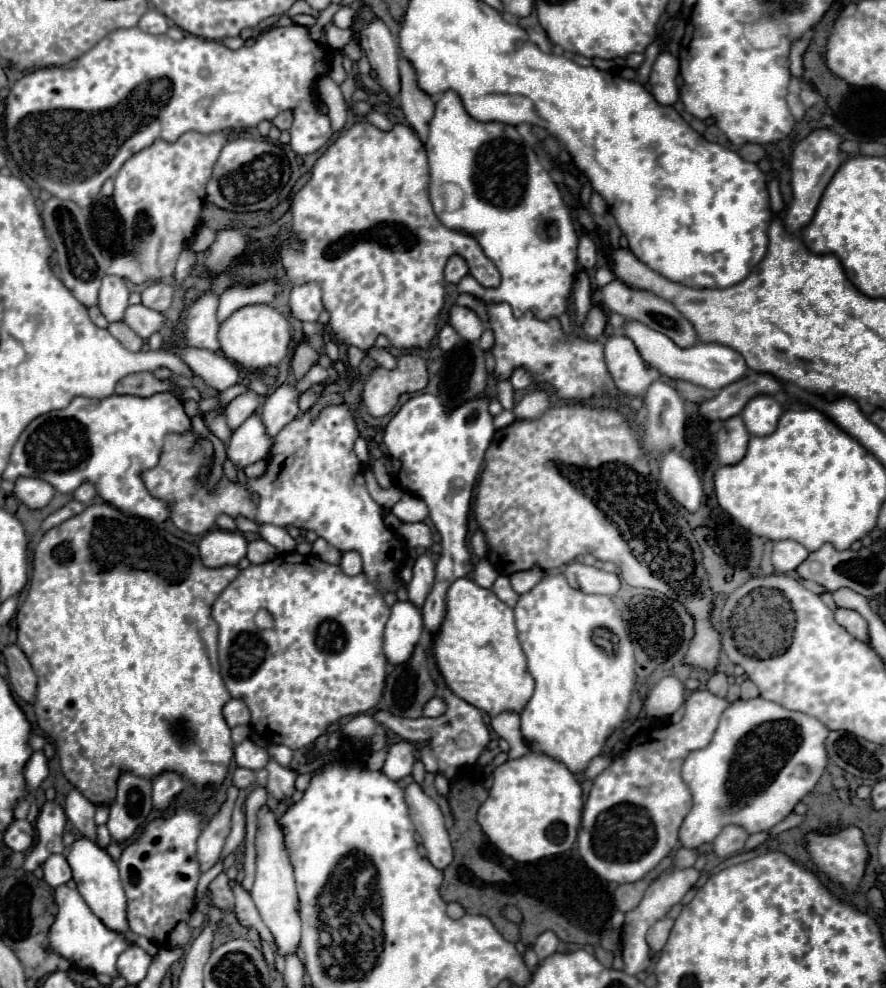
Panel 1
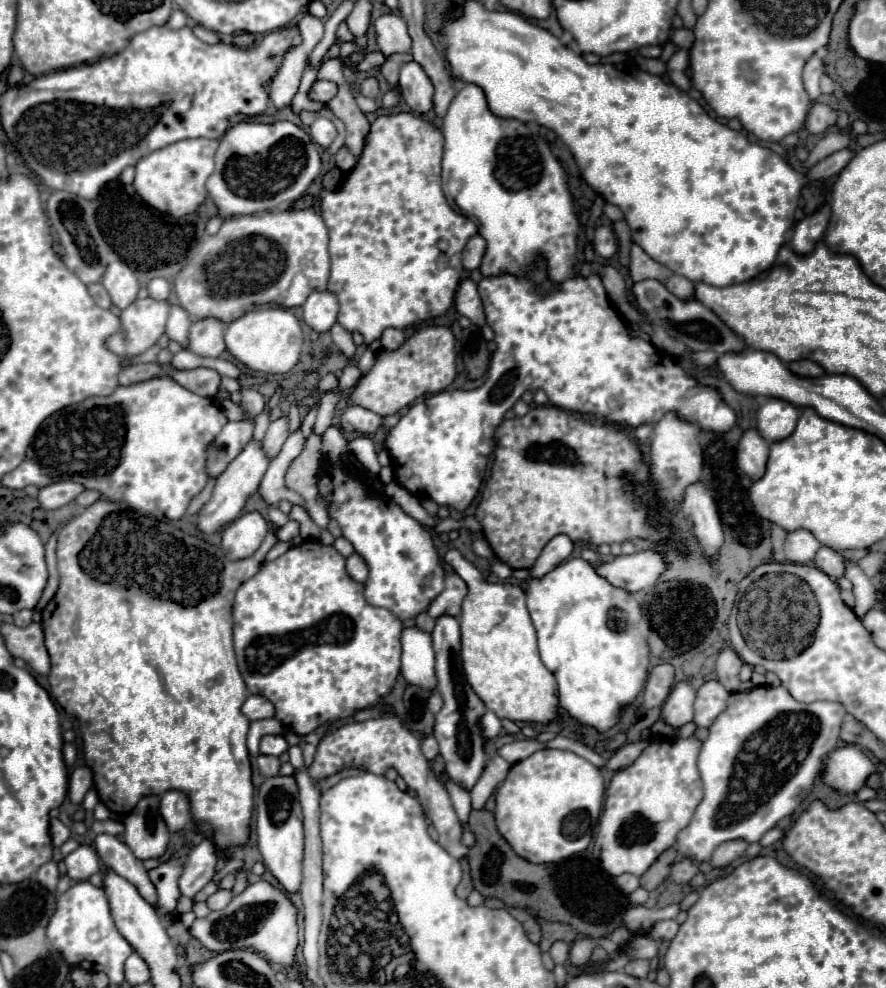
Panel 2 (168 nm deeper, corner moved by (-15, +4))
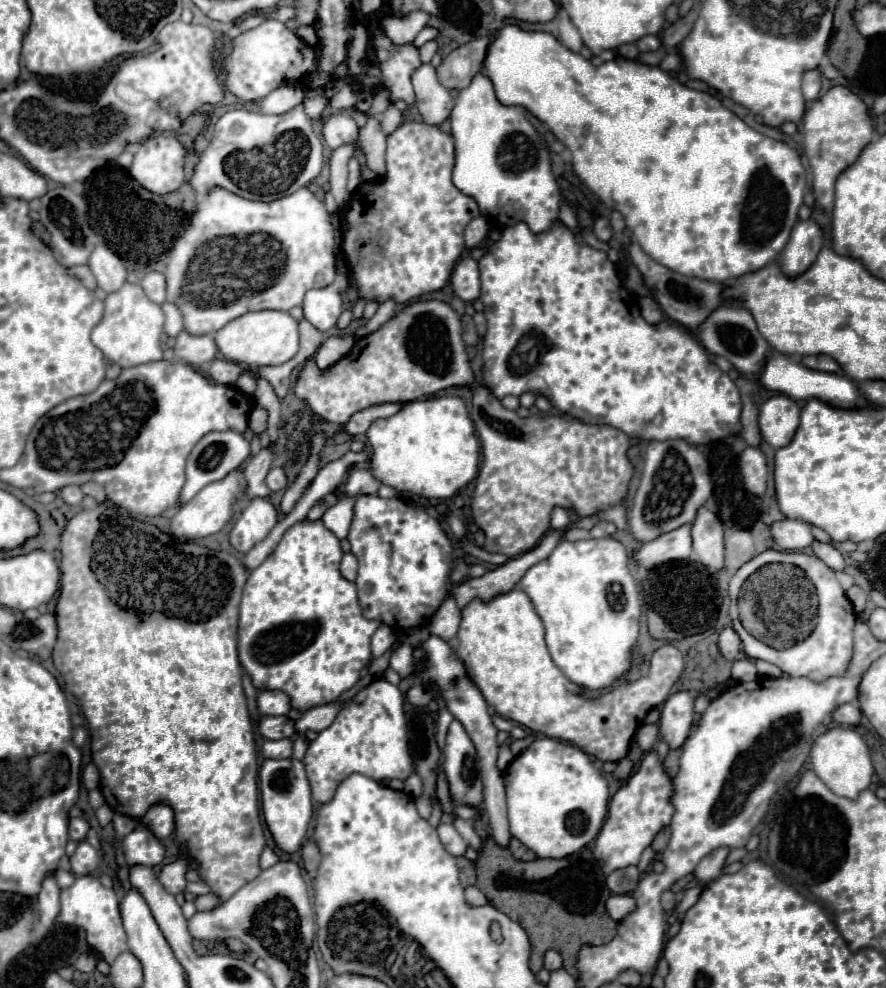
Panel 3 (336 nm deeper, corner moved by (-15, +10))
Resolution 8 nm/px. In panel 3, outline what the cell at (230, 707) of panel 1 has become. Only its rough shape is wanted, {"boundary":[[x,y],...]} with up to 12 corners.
{"boundary":[[264,690],[258,694],[262,716],[284,716],[290,700],[284,692]]}

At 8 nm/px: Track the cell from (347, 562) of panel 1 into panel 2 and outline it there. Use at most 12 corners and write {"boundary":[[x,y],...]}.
{"boundary":[[360,554],[346,558],[346,572],[356,582],[368,578],[368,566]]}

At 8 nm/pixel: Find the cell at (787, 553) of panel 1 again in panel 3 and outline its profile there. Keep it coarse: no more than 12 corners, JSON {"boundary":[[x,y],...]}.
{"boundary":[[784,518],[772,524],[782,550],[802,550],[814,542],[810,524]]}

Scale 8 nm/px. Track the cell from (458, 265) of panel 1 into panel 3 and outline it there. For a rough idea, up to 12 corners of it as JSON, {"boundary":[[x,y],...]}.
{"boundary":[[484,216],[466,226],[464,242],[468,250],[486,238],[490,224]]}

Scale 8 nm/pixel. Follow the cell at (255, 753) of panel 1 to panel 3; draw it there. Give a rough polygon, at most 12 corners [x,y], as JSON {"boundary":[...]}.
{"boundary":[[264,716],[260,734],[282,740],[294,734],[294,722],[286,716]]}

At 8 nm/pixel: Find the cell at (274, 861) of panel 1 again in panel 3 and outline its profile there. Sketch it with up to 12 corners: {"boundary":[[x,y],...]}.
{"boundary":[[300,760],[260,768],[262,814],[276,848],[300,850],[312,818]]}

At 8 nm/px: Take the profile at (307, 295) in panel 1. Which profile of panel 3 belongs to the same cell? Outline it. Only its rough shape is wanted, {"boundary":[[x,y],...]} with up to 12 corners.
{"boundary":[[344,282],[308,290],[304,318],[320,332],[342,314]]}

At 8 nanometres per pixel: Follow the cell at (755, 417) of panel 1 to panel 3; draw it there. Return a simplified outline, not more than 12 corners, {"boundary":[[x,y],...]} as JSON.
{"boundary":[[772,396],[758,416],[762,438],[782,448],[798,428],[800,408]]}

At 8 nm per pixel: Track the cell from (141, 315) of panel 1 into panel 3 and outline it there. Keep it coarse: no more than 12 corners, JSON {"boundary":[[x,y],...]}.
{"boundary":[[138,284],[104,300],[92,342],[122,368],[162,360],[164,312]]}

